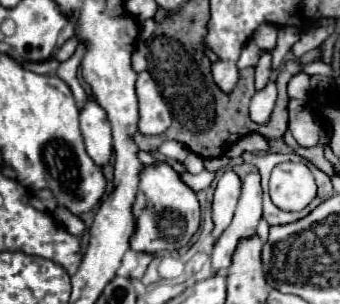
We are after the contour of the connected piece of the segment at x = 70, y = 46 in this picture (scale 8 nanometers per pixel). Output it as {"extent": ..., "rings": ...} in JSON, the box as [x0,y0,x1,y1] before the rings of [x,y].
{"extent":[55,36,77,62],"rings":[[[73,36],[73,38],[69,38],[59,50],[57,50],[57,54],[55,54],[55,58],[59,60],[59,62],[65,62],[73,52],[75,52],[75,48],[77,48],[77,38]]]}

